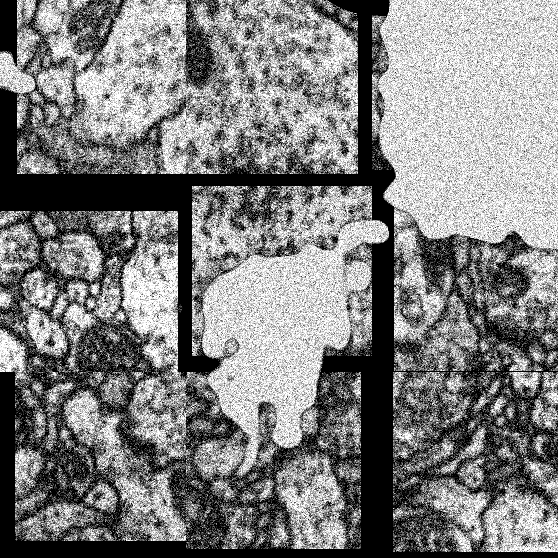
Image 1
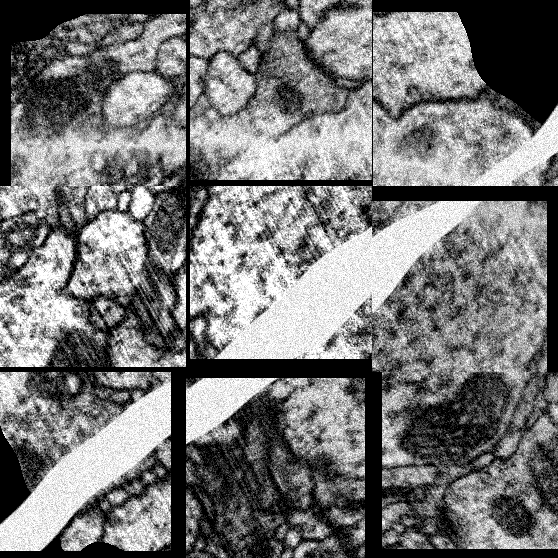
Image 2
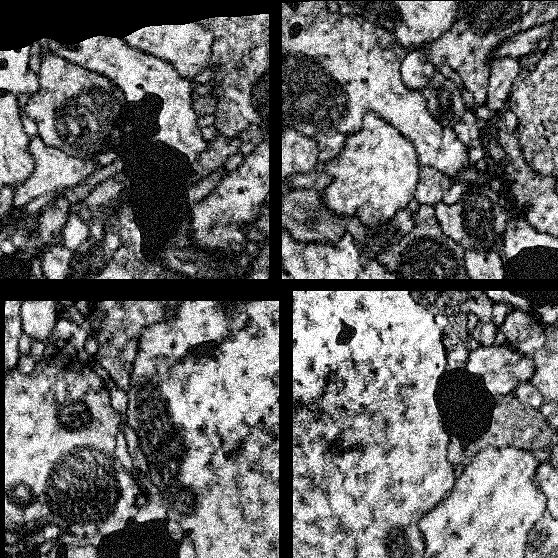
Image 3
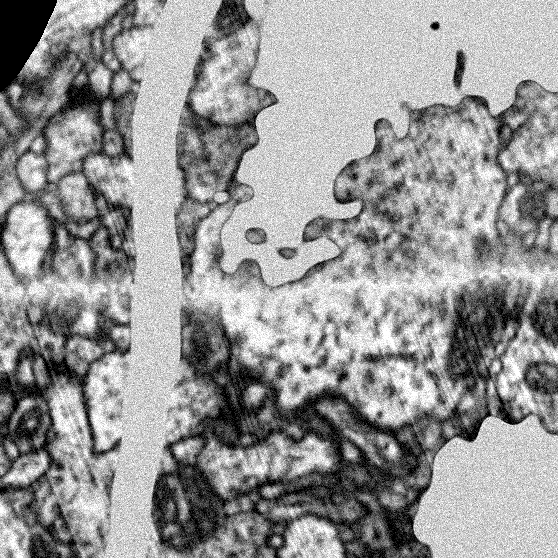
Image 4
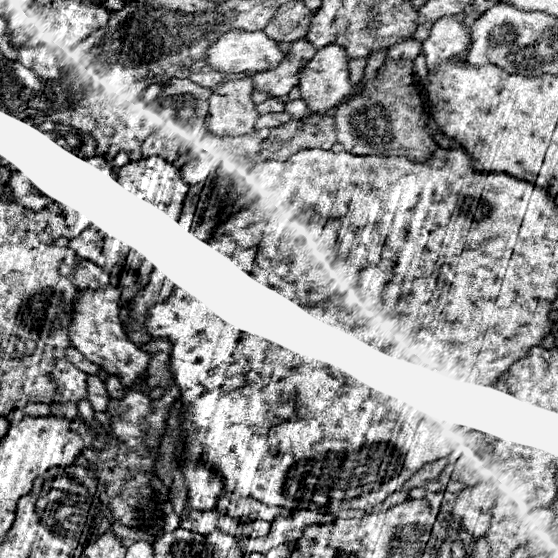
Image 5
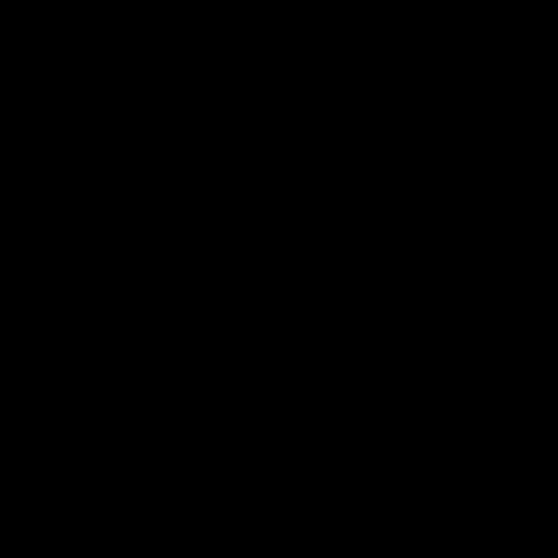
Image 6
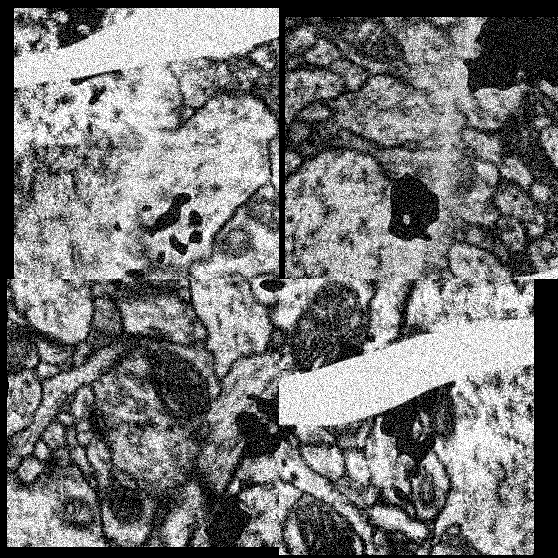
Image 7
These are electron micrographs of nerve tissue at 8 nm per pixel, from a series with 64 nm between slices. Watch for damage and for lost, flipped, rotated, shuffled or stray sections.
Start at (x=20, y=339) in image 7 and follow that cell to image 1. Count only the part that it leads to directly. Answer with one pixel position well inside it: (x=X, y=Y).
(x=554, y=448)

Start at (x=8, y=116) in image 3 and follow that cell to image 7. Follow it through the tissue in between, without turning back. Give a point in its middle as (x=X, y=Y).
(x=60, y=312)

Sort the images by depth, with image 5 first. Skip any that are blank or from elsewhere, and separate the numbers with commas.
5, 2, 4, 3, 1, 7

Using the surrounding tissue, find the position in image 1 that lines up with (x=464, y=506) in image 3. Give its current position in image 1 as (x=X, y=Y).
(x=159, y=91)

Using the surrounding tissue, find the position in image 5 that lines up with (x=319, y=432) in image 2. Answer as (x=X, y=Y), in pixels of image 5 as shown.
(x=241, y=438)

